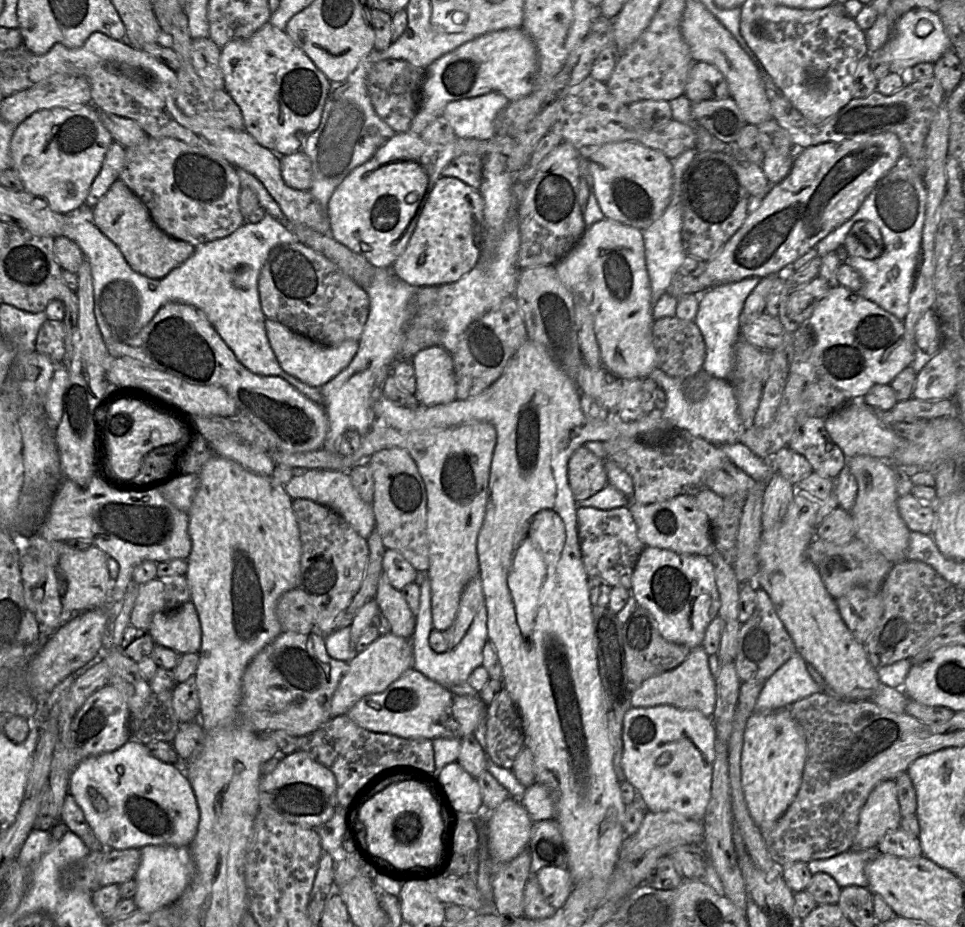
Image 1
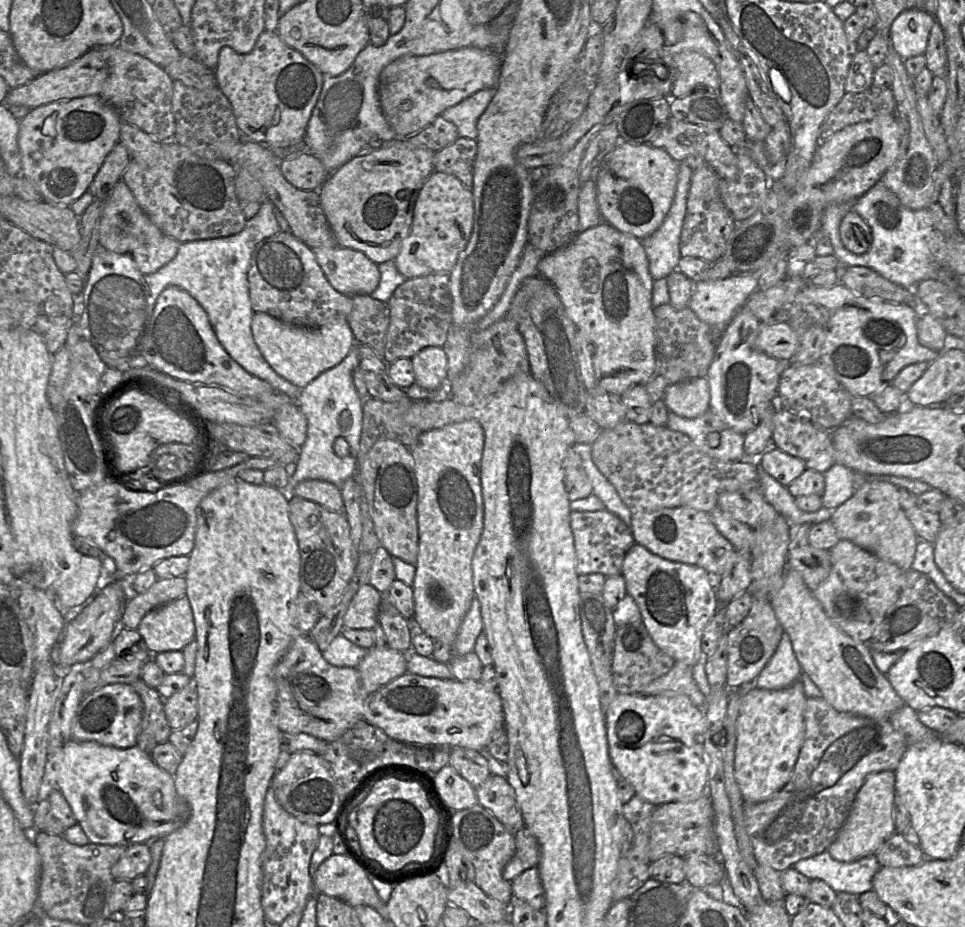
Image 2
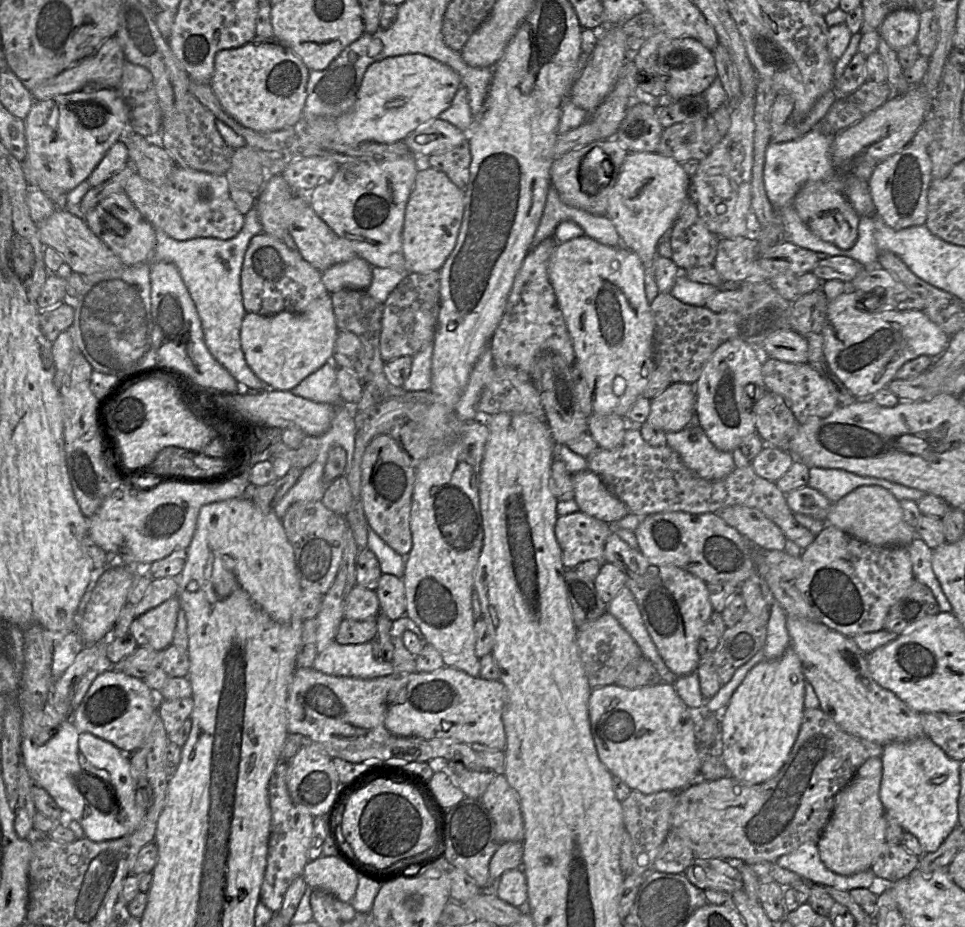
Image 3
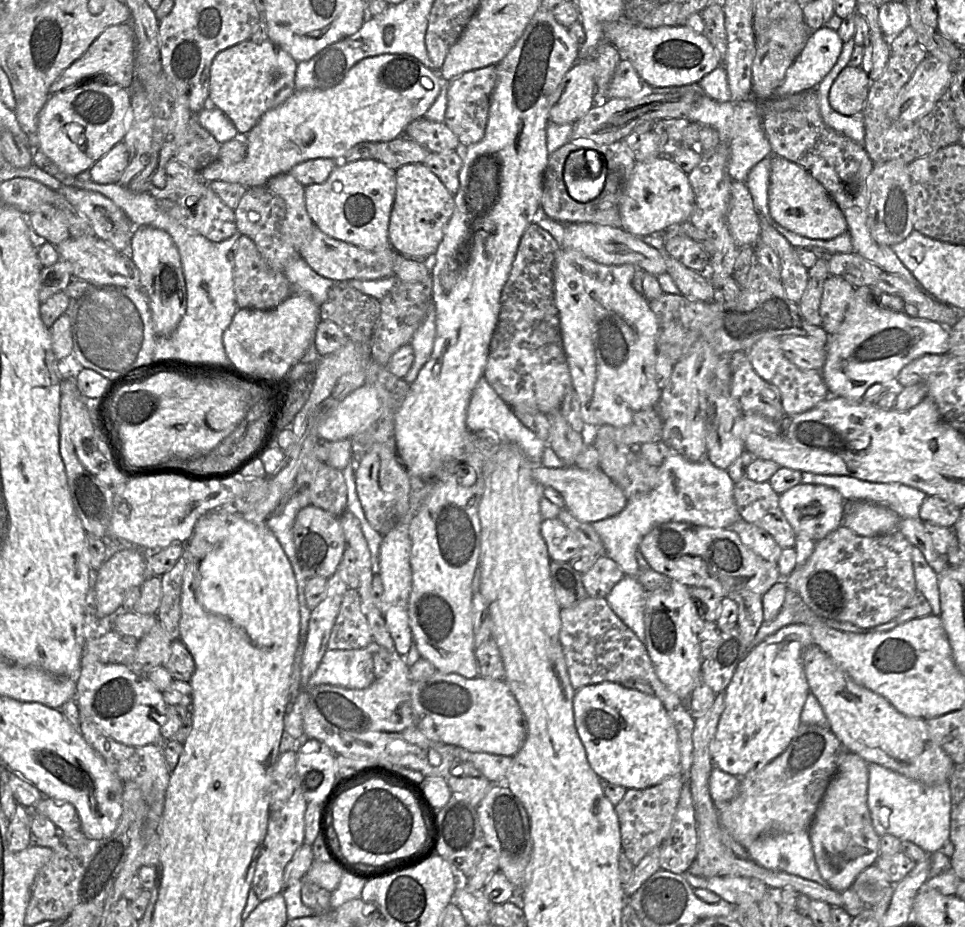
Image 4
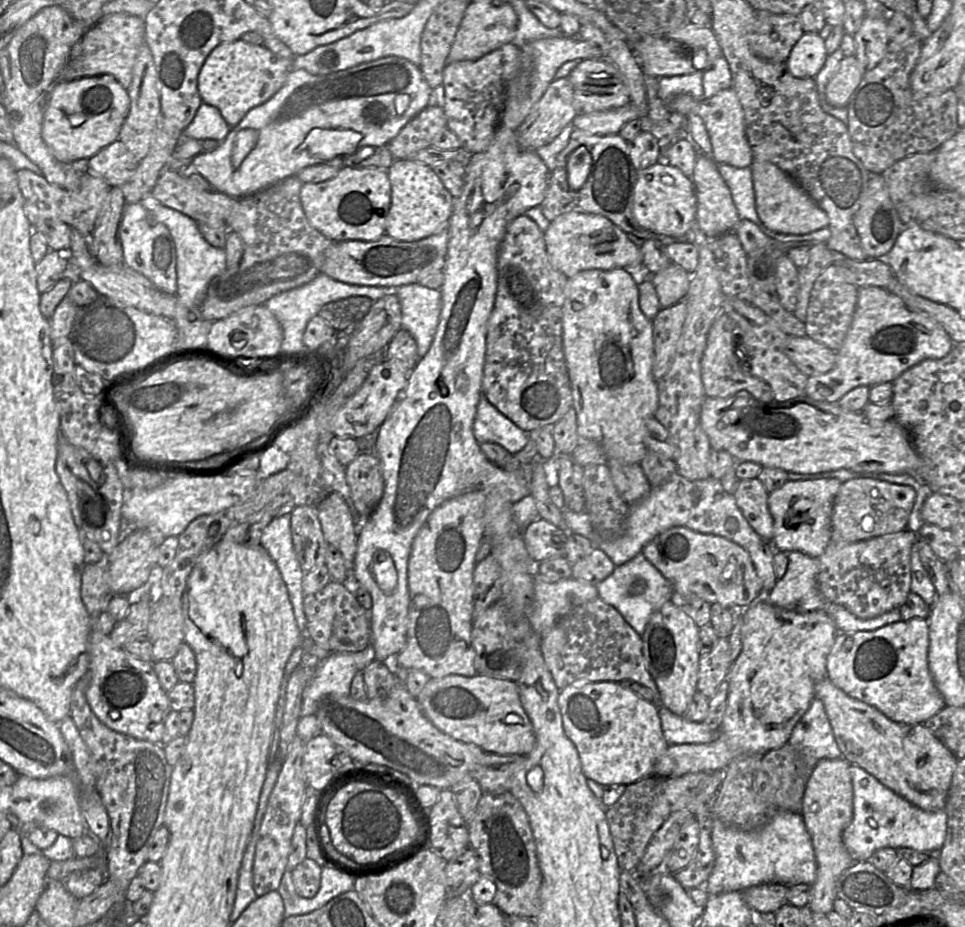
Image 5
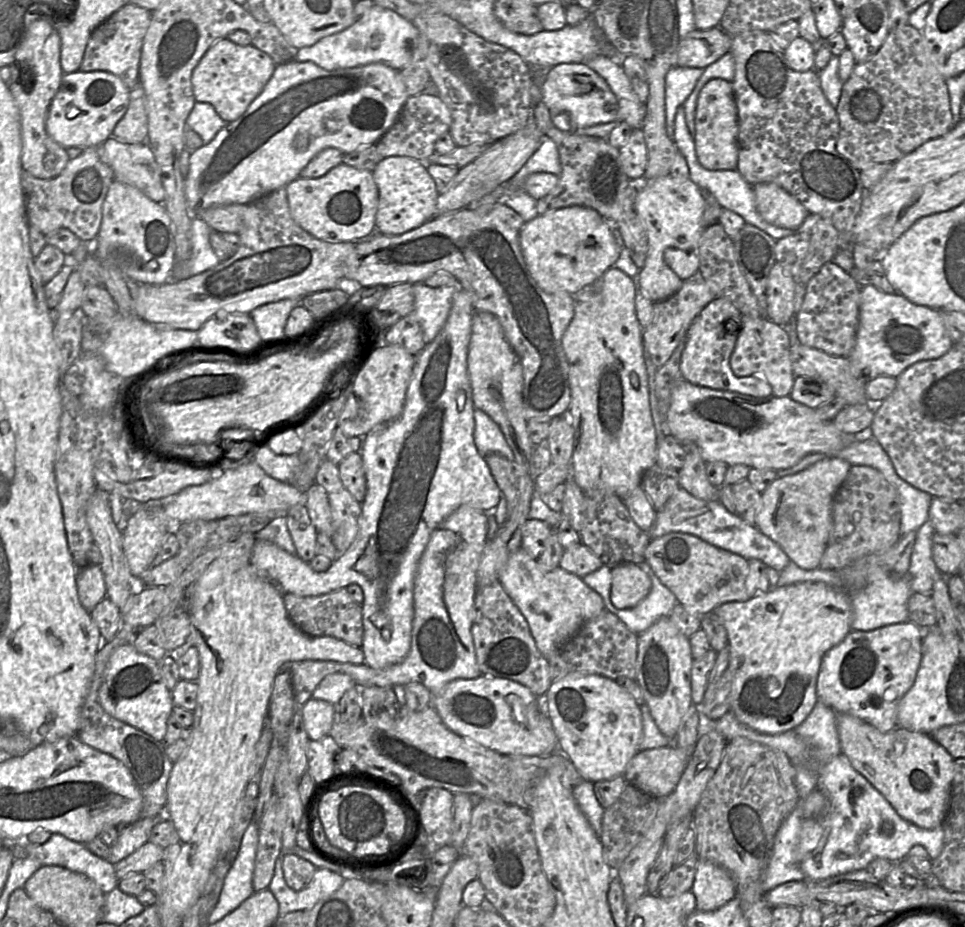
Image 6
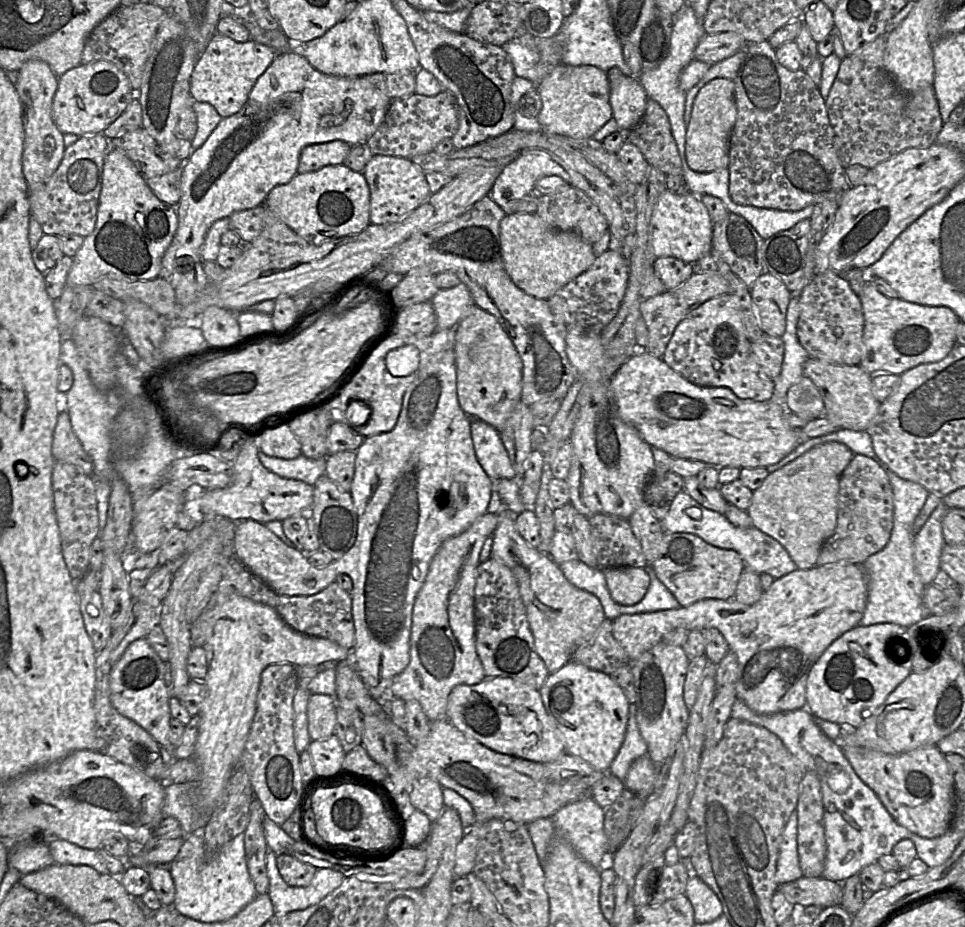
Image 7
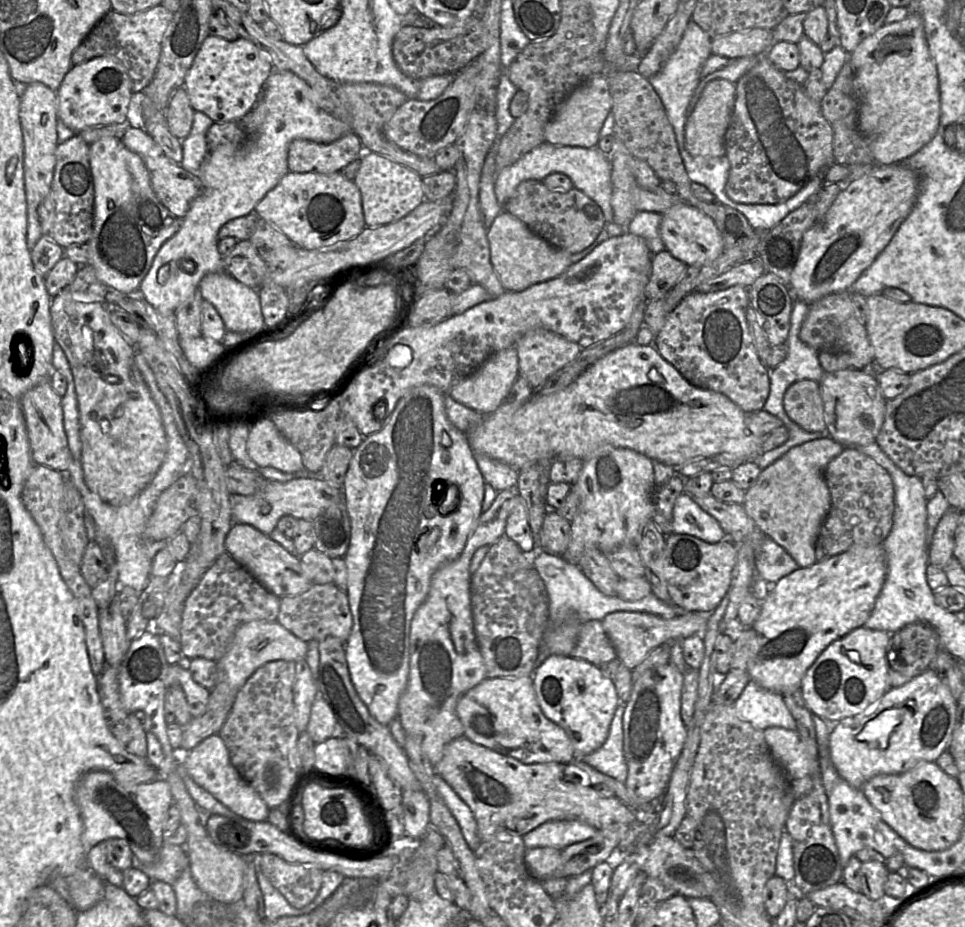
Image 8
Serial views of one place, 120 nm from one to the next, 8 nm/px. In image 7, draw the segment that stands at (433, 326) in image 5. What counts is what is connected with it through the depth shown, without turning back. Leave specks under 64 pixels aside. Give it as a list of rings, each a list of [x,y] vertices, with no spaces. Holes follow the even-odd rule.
[[[462,282],[449,289],[440,289],[430,301],[437,317],[437,330],[455,329],[474,305],[468,287]]]

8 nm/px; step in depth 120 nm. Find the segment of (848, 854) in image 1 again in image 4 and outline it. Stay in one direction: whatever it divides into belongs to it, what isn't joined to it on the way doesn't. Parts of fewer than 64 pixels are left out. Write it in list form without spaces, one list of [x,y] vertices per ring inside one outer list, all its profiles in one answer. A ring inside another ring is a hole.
[[[808,831],[764,834],[746,850],[749,856],[764,868],[786,872],[828,886],[815,862]]]

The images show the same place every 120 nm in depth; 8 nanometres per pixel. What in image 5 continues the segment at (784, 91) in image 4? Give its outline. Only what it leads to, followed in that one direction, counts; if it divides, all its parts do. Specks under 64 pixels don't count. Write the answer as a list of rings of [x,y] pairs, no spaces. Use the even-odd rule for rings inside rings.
[[[804,33],[786,61],[787,69],[796,78],[815,78],[827,58],[825,40],[819,34]]]

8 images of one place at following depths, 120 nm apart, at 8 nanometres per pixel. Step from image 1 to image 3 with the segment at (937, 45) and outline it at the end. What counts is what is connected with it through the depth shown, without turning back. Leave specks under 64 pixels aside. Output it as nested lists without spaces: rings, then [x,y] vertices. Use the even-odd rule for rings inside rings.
[[[898,9],[890,13],[879,33],[896,51],[916,42],[920,25],[919,13],[912,9]]]

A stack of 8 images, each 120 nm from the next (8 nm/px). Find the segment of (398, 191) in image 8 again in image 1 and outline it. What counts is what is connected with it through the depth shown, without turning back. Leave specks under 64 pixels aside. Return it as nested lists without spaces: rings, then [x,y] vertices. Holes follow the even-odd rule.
[[[442,176],[433,187],[403,253],[392,270],[401,280],[414,286],[454,283],[468,274],[482,255],[486,229],[484,201],[479,190],[456,177]]]

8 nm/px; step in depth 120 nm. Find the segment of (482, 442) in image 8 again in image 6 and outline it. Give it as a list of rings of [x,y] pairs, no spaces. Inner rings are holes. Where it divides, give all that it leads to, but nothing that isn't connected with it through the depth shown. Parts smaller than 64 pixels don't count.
[[[684,380],[672,390],[666,416],[667,433],[681,444],[698,446],[701,456],[707,462],[723,462],[727,466],[746,465],[752,469],[781,470],[797,464],[811,453],[833,453],[855,441],[872,437],[869,428],[856,434],[846,434],[835,427],[830,420],[822,420],[816,410],[795,402],[790,396],[755,398],[736,392],[715,390],[697,386]]]

